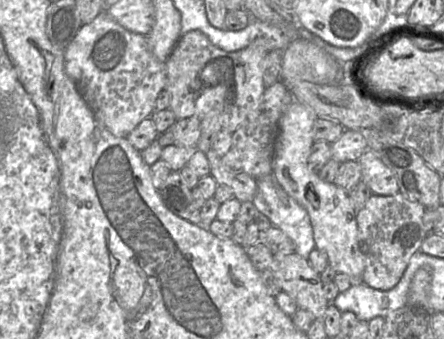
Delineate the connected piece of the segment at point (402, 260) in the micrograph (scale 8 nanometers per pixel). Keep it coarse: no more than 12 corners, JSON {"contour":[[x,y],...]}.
{"contour":[[373,194],[356,213],[362,283],[398,284],[427,236],[426,209]]}

